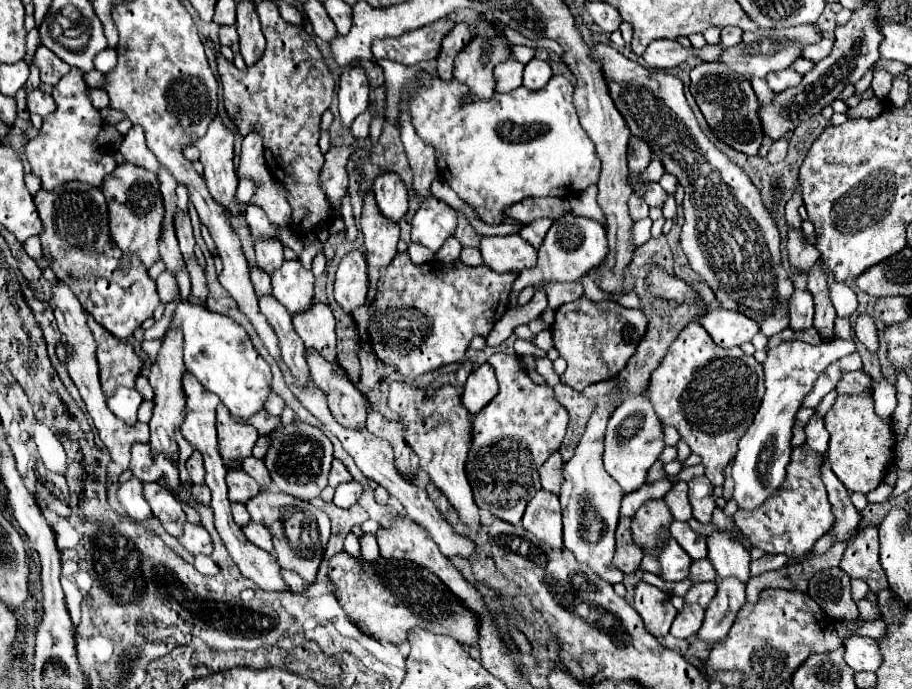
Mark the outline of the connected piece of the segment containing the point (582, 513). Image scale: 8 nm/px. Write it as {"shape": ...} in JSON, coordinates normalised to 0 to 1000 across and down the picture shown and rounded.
{"shape":[[[673,547],[646,559],[640,565],[640,573],[654,582],[654,594],[645,608],[643,626],[629,655],[629,663],[618,675],[618,701],[612,716],[618,747],[618,794],[625,797],[632,811],[645,817],[660,840],[667,840],[667,846],[680,846],[684,835],[678,826],[667,823],[667,806],[673,806],[673,771],[680,750],[680,724],[684,716],[660,675],[662,626],[678,585],[680,550]]]}

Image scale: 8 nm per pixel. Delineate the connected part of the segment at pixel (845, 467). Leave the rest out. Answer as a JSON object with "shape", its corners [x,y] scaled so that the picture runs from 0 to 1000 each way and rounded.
{"shape":[[[956,567],[941,573],[919,573],[917,585],[904,602],[904,614],[910,628],[908,672],[917,692],[934,716],[954,716],[961,710],[967,701],[974,675],[980,672],[982,640],[978,611],[961,602],[958,597]]]}

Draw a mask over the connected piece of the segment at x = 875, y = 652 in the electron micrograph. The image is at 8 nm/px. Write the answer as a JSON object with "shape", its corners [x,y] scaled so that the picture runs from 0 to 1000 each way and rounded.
{"shape":[[[934,922],[925,930],[925,959],[936,974],[961,974],[967,965],[967,951],[963,930],[956,925]]]}

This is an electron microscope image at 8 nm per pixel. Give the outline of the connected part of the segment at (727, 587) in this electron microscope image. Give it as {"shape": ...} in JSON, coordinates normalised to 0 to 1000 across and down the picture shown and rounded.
{"shape":[[[807,837],[787,840],[787,861],[774,884],[774,898],[765,916],[768,927],[776,927],[781,933],[789,930],[794,919],[803,910],[807,890],[818,875],[818,849]]]}

